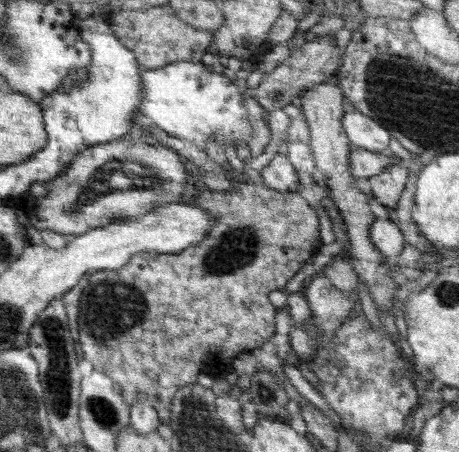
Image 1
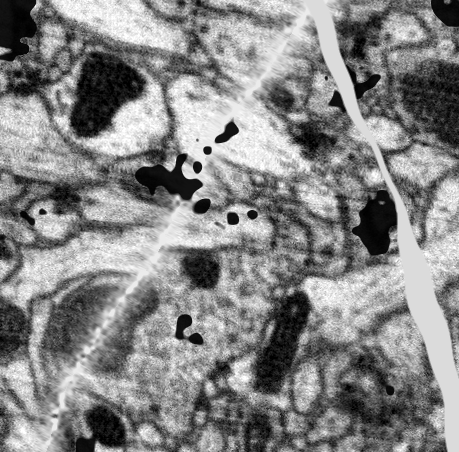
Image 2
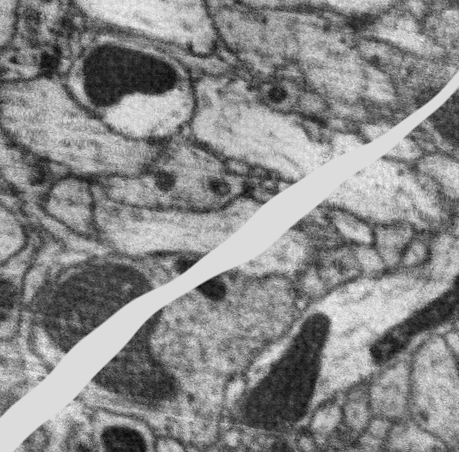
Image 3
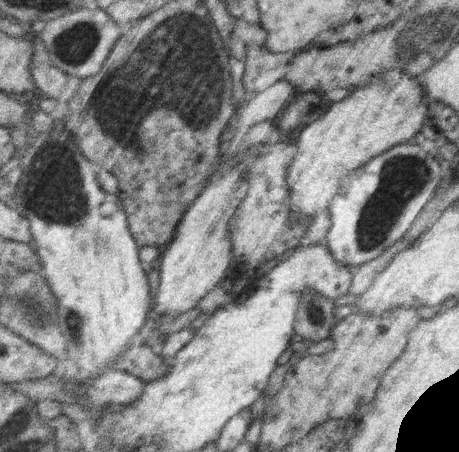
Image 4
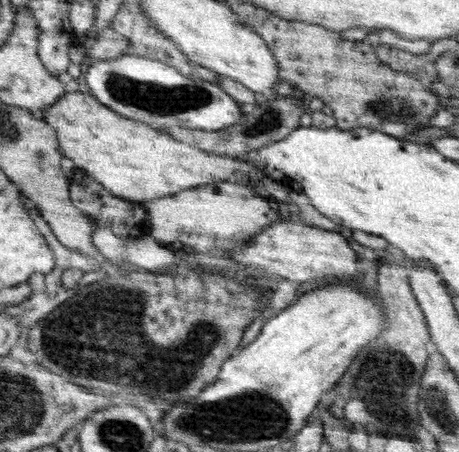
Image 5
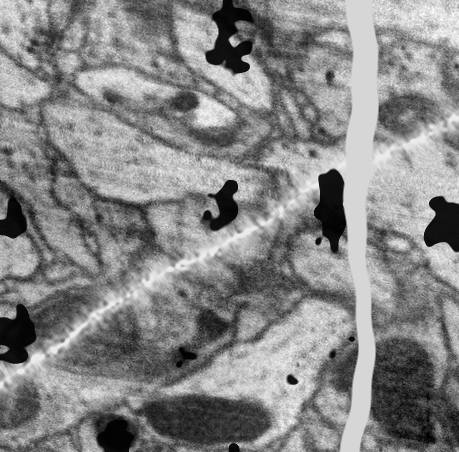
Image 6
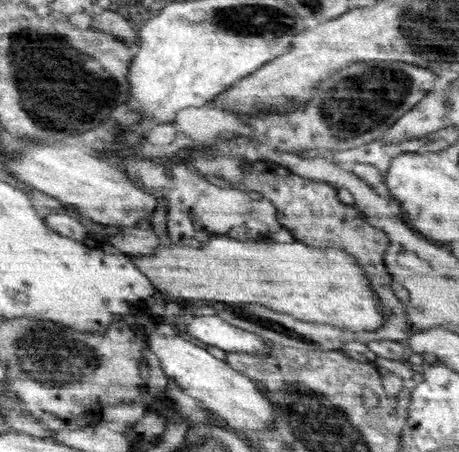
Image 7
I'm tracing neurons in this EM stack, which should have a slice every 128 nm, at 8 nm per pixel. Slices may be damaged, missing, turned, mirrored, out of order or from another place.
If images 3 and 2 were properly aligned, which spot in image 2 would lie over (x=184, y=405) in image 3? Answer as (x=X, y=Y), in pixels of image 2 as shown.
(x=167, y=393)

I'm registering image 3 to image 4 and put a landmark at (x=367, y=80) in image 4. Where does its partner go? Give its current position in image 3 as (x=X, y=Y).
(x=33, y=142)

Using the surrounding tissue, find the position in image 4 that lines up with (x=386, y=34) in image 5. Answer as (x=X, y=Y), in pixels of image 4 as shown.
(x=347, y=445)

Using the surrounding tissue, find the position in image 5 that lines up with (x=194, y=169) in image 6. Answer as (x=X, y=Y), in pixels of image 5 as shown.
(x=213, y=166)

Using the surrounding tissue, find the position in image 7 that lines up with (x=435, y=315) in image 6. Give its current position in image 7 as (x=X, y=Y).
(x=27, y=159)

